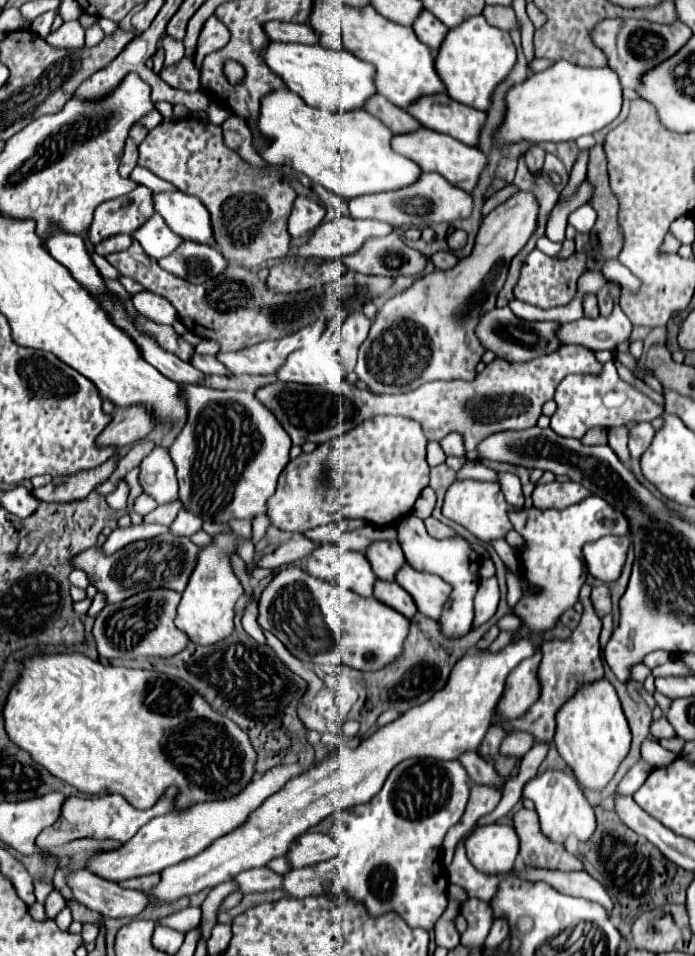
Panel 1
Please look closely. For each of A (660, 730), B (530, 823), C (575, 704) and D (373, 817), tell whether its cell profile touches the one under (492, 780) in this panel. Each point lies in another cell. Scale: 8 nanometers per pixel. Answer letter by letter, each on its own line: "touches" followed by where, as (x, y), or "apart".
A: apart
B: apart
C: apart
D: touches (464, 770)

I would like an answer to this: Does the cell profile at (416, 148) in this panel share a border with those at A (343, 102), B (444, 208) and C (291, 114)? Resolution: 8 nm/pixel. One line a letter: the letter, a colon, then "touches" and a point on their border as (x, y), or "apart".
A: apart
B: touches (447, 180)
C: touches (404, 155)

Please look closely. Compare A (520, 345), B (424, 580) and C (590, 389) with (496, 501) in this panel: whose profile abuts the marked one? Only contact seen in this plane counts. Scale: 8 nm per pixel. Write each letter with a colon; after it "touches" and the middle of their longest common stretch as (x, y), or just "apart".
A: apart
B: apart
C: apart

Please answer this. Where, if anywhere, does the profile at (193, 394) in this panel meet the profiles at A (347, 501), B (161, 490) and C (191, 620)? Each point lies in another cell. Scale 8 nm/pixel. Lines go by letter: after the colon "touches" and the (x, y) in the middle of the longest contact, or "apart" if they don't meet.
A: touches (275, 488)
B: touches (175, 473)
C: touches (239, 518)

